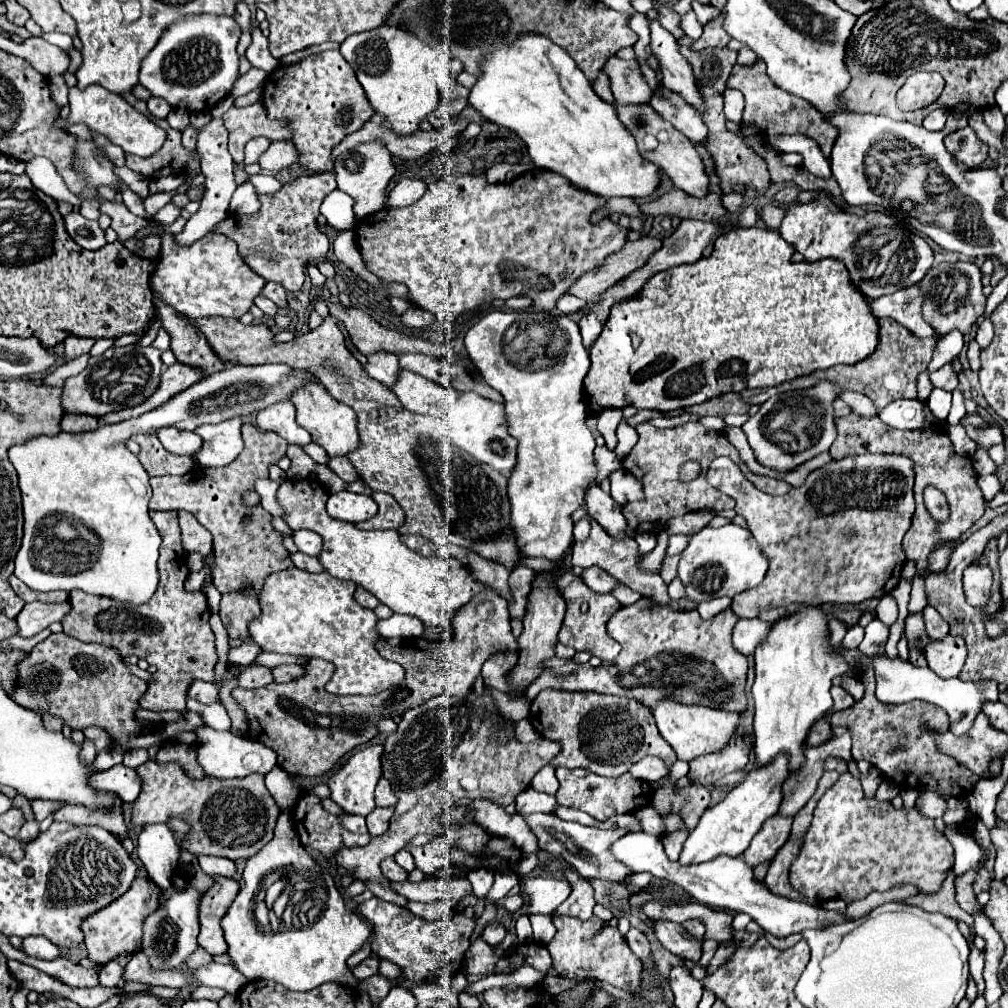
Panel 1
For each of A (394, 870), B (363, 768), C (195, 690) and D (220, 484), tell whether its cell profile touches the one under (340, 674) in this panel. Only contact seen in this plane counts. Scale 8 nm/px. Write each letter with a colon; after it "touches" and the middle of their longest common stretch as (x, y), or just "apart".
A: apart
B: apart
C: apart
D: touches (272, 573)

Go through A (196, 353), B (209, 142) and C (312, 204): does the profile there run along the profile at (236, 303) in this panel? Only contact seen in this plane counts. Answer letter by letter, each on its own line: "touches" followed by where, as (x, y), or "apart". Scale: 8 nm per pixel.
A: touches (171, 306)
B: touches (193, 241)
C: touches (239, 254)

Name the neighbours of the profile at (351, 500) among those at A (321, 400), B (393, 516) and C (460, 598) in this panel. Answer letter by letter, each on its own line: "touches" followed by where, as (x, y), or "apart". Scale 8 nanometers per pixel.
A: apart
B: touches (373, 515)
C: touches (335, 517)

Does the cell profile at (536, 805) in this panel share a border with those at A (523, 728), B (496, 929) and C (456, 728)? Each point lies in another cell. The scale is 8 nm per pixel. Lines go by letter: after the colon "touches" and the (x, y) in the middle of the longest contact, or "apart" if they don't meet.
A: apart
B: apart
C: touches (520, 792)

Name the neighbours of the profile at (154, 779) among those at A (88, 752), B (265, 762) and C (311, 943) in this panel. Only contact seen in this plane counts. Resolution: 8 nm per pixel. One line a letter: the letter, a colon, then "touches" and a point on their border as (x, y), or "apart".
A: apart
B: touches (234, 777)
C: touches (269, 841)

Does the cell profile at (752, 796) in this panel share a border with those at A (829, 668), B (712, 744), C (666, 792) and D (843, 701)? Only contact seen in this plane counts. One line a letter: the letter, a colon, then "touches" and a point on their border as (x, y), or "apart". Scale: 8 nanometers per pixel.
A: touches (774, 760)
B: apart
C: touches (698, 819)
D: apart

